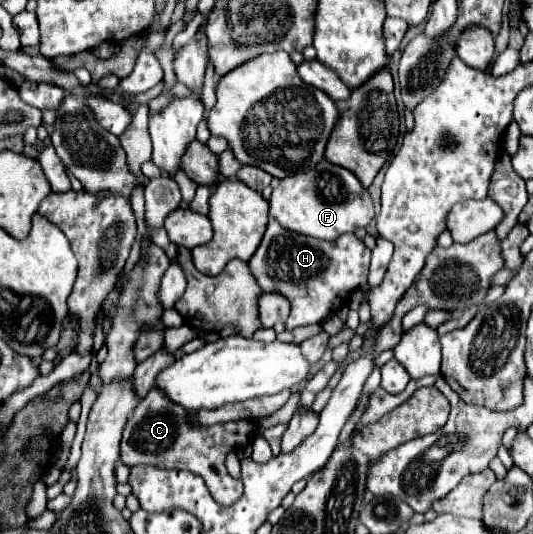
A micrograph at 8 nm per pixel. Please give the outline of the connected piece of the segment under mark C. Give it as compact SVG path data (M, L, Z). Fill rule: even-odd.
M151 390L137 404L137 408L131 412L125 424L123 440L121 440L121 462L127 466L149 464L157 468L189 470L207 482L211 496L219 504L229 506L237 498L241 498L243 484L231 478L229 472L225 470L225 456L229 454L229 450L239 452L249 440L253 440L257 434L257 426L251 420L239 420L239 422L215 424L209 428L191 428L187 416L189 410L169 402L165 394Z

